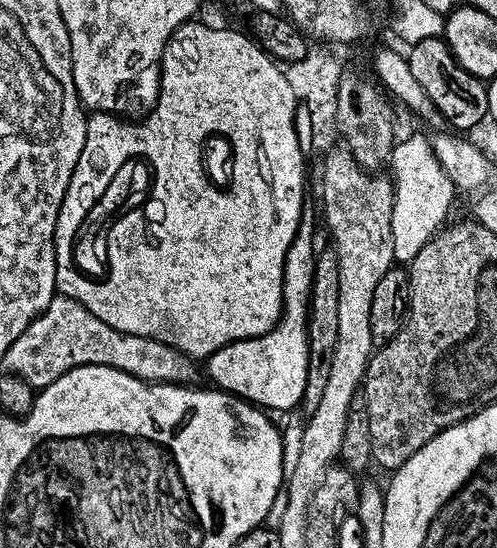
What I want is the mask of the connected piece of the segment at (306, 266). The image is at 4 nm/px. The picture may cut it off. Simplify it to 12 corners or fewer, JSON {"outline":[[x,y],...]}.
{"outline":[[329,151],[303,152],[307,188],[283,268],[283,313],[206,358],[223,392],[296,409],[308,382],[315,235]]}

